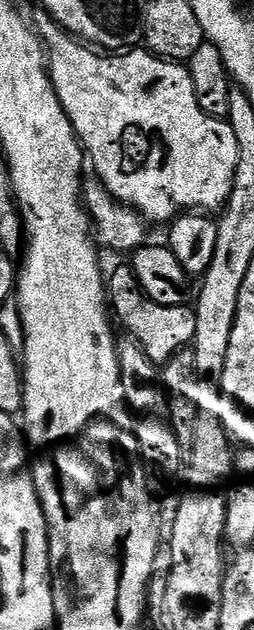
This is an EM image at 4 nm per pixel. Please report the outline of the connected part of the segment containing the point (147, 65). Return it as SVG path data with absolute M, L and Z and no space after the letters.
M44 18L40 28L38 24L38 35L46 49L46 63L48 65L48 76L52 79L54 90L74 126L77 138L86 153L87 159L96 167L99 183L121 204L128 205L134 212L140 213L145 221L153 220L156 224L167 225L177 216L199 210L204 214L212 214L223 209L224 203L230 198L230 190L234 186L234 170L238 170L238 138L234 138L234 130L229 126L227 119L211 116L198 106L198 94L194 94L194 82L190 78L187 67L183 63L171 60L161 60L147 50L128 50L123 54L101 54L93 50L89 45L79 41L70 33L65 32L55 20Z

